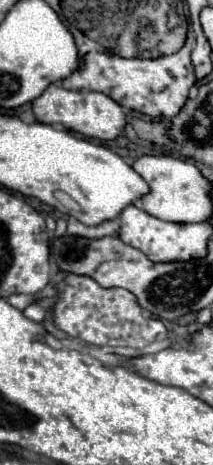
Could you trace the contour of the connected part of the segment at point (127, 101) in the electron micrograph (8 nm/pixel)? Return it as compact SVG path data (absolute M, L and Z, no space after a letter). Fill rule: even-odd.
M190 43L184 47L184 51L168 55L168 59L122 59L113 53L90 51L84 57L84 63L68 79L62 81L62 87L100 91L122 107L140 111L150 117L174 117L186 105L188 93L196 83L190 53Z

